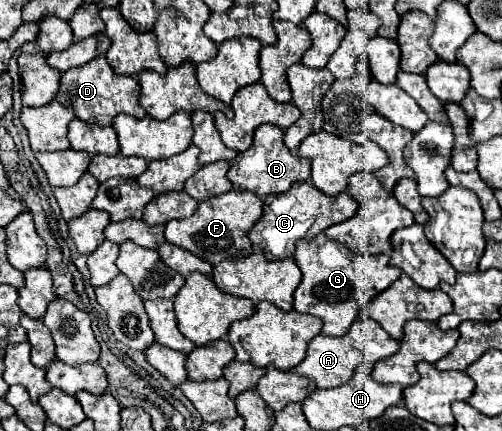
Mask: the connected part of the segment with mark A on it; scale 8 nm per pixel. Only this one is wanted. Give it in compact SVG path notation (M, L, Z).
M361 309L359 317L351 325L351 329L341 337L325 337L317 335L309 341L307 357L301 365L297 365L297 373L313 379L319 389L331 389L347 383L353 375L353 371L361 363L377 363L385 357L391 357L399 349L399 341L395 341L379 323L375 323L365 309Z

